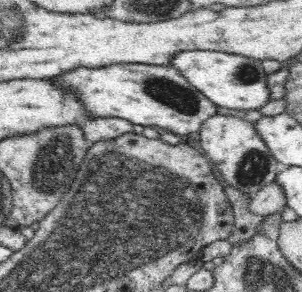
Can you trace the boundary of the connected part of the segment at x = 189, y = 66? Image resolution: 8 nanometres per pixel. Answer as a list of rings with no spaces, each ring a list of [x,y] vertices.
[[[184,51],[177,54],[171,64],[184,75],[191,86],[202,92],[218,108],[254,111],[260,110],[272,100],[267,85],[268,74],[264,71],[261,60],[225,52]]]

